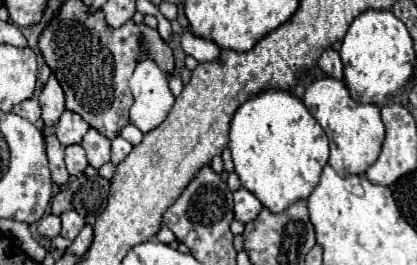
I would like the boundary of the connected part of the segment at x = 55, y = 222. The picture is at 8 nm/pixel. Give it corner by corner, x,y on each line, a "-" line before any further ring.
47,214
39,220
39,234
47,236
47,238
55,238
61,232
61,218
55,214

